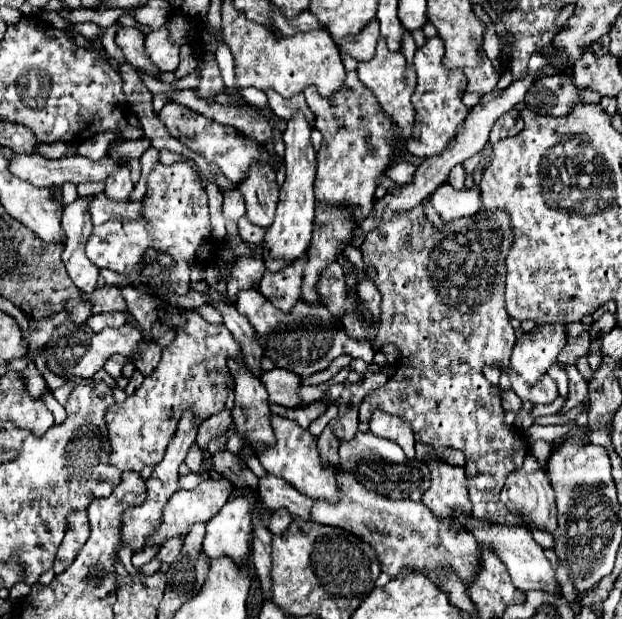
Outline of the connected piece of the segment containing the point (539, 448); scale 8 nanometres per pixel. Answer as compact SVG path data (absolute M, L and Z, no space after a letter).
M536 441L536 443L530 447L530 451L534 451L534 457L536 457L538 463L544 467L546 459L550 457L550 443L546 443L546 441Z

